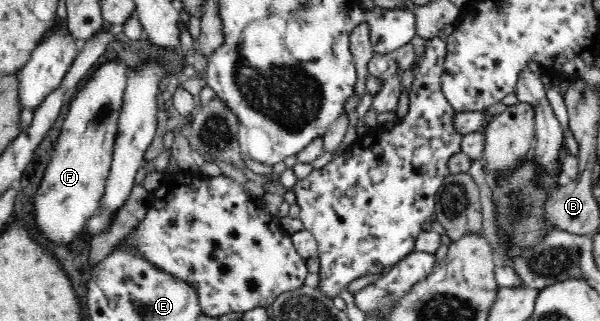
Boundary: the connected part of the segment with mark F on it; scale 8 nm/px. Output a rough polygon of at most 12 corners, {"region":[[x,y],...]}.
{"region":[[128,70],[72,97],[32,202],[36,231],[76,239],[100,207]]}

